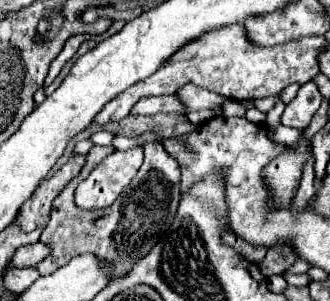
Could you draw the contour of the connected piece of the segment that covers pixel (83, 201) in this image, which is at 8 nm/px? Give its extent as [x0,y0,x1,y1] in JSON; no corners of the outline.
[75,148,143,212]

